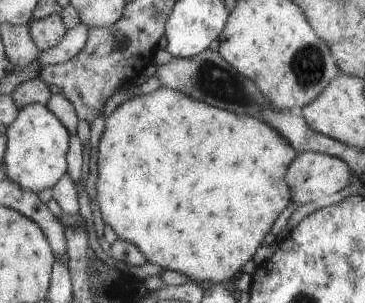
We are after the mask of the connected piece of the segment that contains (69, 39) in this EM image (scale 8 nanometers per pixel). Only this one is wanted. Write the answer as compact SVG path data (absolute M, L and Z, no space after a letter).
M82 23L72 28L66 28L62 39L44 51L38 51L36 59L42 66L62 64L71 59L87 41L87 28Z

